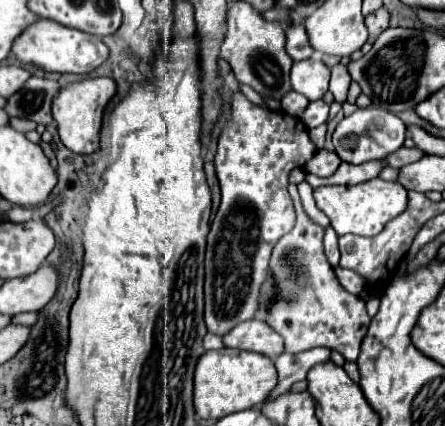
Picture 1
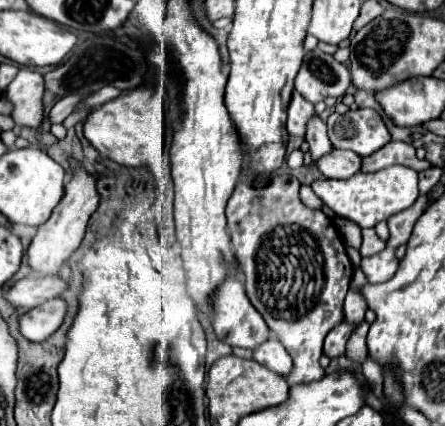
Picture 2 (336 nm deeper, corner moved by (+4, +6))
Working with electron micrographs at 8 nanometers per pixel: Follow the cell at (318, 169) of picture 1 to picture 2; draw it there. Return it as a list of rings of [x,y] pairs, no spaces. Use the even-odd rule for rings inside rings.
[[[333,149],[325,157],[315,161],[315,167],[329,179],[347,179],[359,171],[361,157],[351,151]]]

